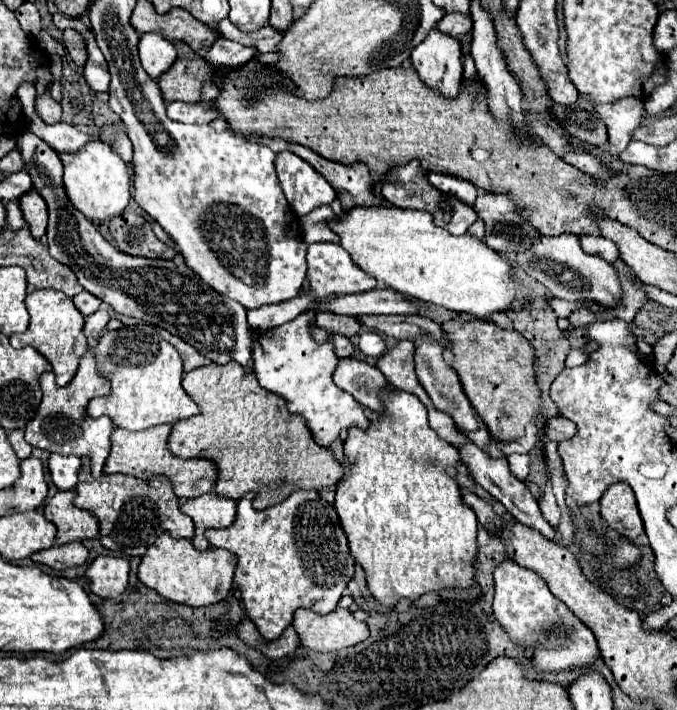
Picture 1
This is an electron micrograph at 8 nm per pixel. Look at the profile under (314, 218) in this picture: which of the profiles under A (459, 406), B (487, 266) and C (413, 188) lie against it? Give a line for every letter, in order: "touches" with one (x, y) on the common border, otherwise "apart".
A: apart
B: touches (333, 230)
C: apart

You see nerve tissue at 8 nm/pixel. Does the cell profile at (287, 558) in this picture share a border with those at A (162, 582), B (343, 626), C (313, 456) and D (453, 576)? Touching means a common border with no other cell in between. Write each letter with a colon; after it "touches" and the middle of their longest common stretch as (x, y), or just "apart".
A: touches (233, 555)
B: touches (311, 611)
C: touches (276, 503)
D: touches (344, 532)

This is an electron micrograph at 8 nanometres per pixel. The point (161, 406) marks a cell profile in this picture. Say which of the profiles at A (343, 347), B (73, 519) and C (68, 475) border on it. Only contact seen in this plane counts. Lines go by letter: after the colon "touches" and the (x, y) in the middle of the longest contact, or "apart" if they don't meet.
A: apart
B: apart
C: apart

